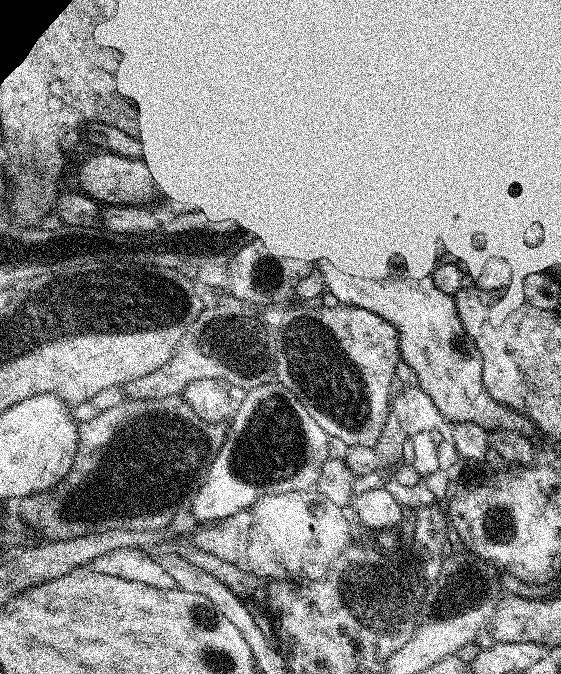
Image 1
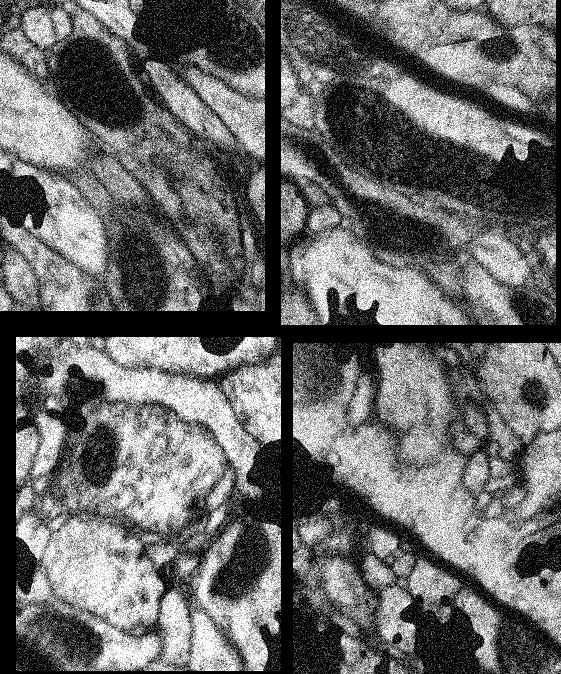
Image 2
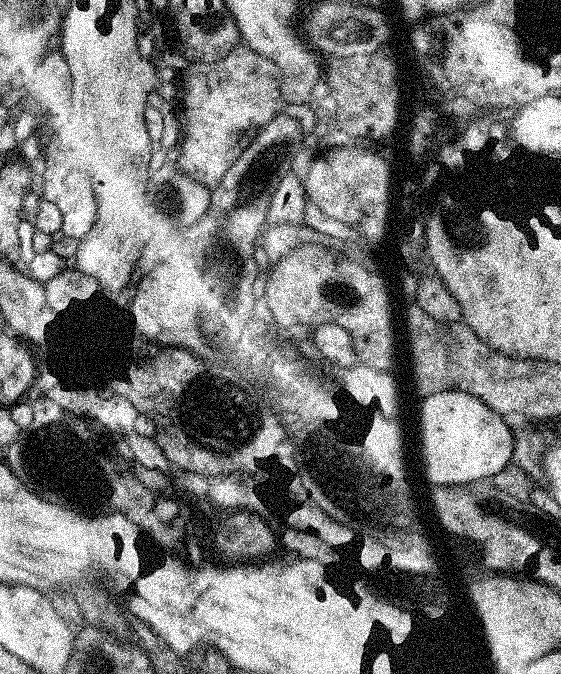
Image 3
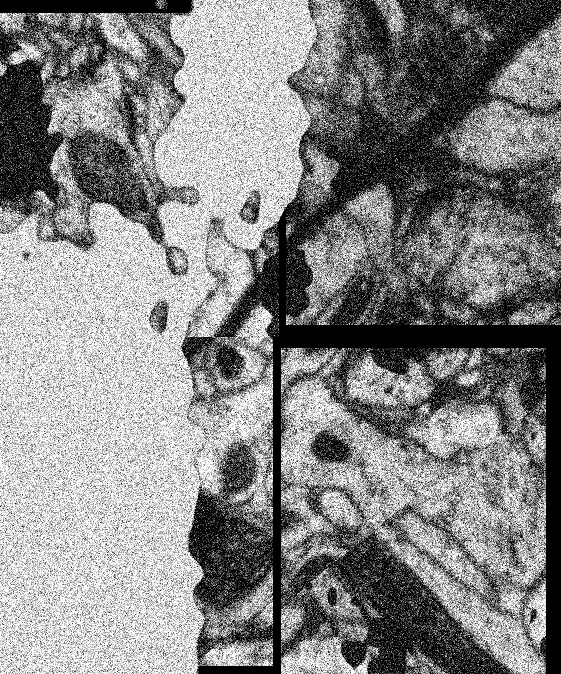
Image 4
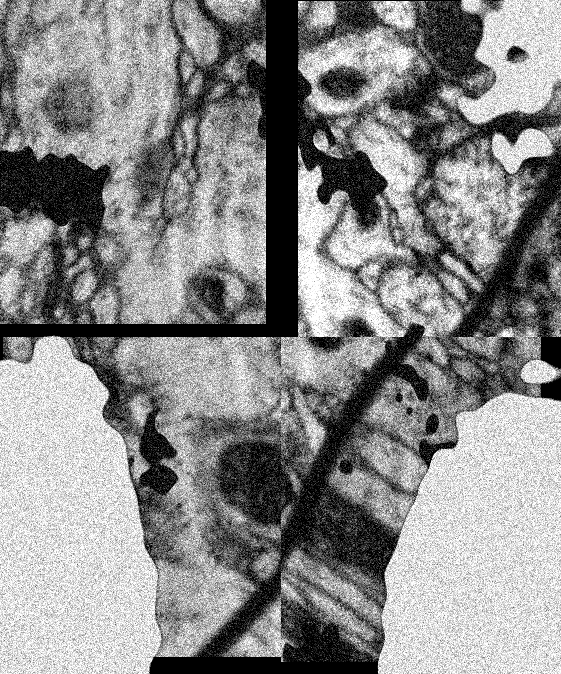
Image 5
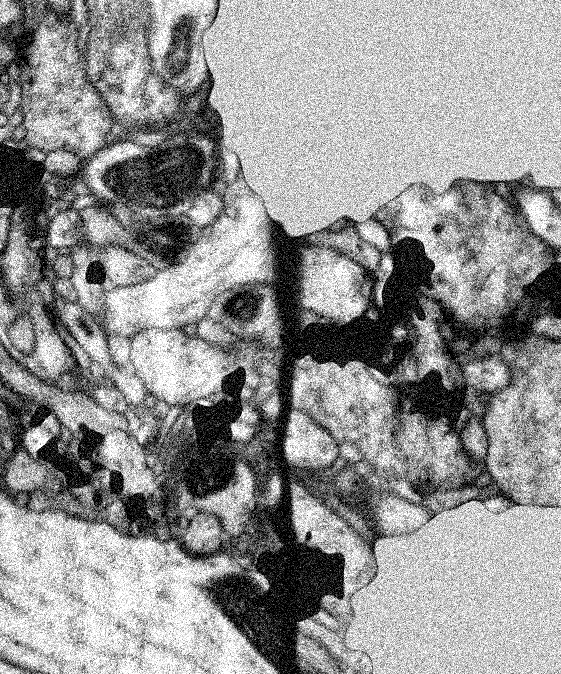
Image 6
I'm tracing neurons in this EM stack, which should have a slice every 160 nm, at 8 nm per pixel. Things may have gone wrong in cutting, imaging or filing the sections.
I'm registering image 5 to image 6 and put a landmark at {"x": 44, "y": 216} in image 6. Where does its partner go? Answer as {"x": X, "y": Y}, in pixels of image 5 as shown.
{"x": 69, "y": 274}

